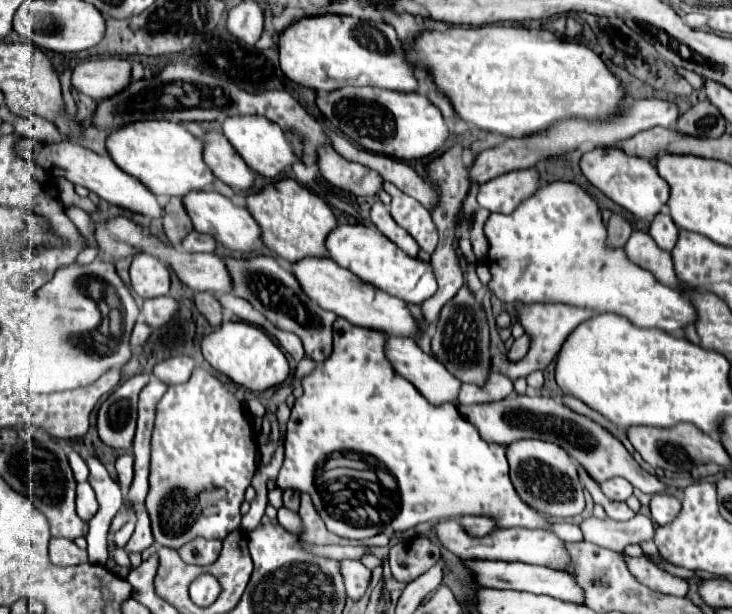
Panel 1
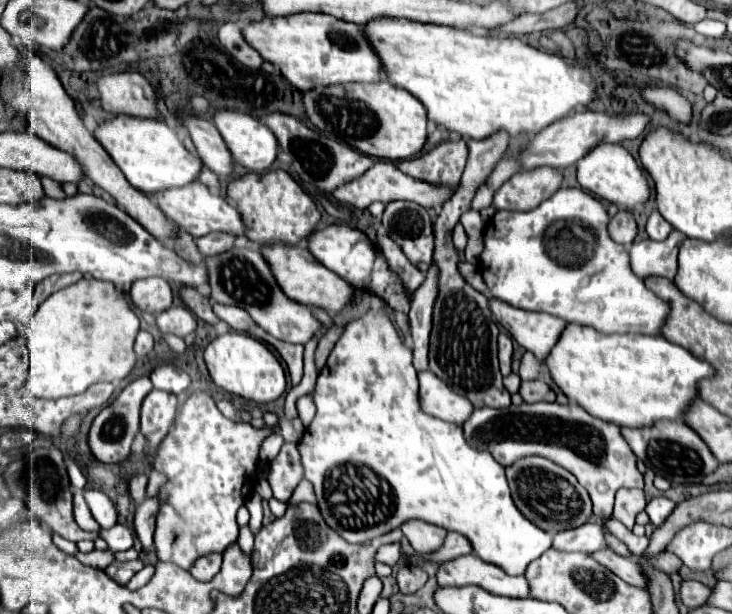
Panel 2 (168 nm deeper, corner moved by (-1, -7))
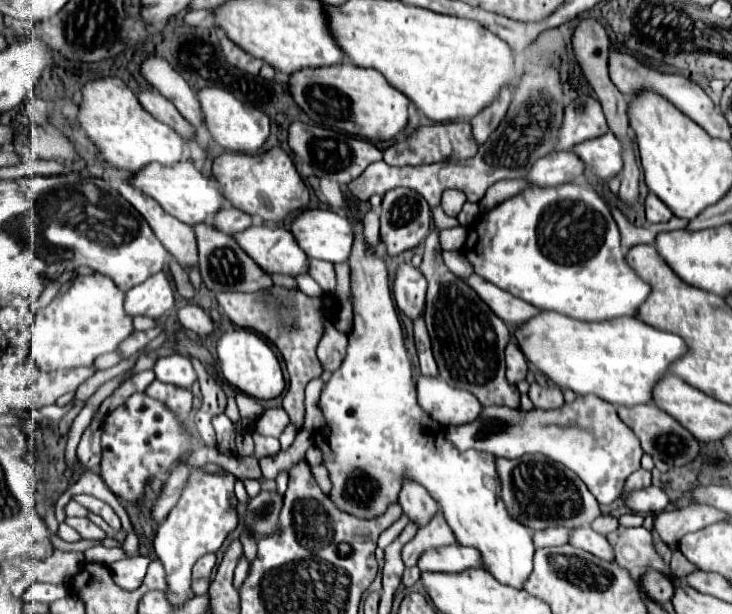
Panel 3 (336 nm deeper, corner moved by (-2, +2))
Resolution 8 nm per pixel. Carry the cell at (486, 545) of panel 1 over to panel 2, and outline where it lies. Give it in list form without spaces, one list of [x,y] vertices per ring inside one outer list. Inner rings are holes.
[[[420,519],[406,521],[402,525],[402,533],[410,541],[414,551],[420,553],[420,555],[436,551],[436,547],[440,547],[440,543],[444,541],[444,535],[446,535],[444,529],[430,525],[426,521],[420,521]]]

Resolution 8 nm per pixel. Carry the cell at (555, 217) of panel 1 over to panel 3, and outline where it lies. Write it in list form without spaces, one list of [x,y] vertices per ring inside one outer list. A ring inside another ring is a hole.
[[[561,184],[553,188],[527,188],[513,198],[485,212],[467,234],[463,254],[475,272],[511,292],[513,296],[537,306],[567,314],[577,320],[611,320],[621,316],[639,318],[639,308],[647,302],[651,286],[627,264],[621,250],[621,234],[605,200],[591,188],[579,184]]]

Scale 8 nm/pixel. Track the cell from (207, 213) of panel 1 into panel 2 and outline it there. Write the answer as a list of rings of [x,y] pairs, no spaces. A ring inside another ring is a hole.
[[[200,181],[182,185],[182,187],[172,187],[172,189],[164,189],[156,193],[156,203],[160,207],[160,211],[172,219],[180,229],[188,231],[192,237],[202,237],[208,235],[212,231],[224,231],[224,233],[234,233],[238,237],[244,235],[244,223],[240,213],[220,195],[212,195],[208,191],[206,185],[202,185]]]

